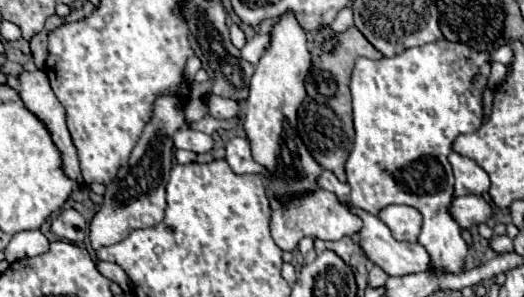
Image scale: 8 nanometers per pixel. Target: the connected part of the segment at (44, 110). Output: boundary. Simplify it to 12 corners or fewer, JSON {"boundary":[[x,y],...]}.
{"boundary":[[43,71],[19,73],[23,105],[47,127],[61,169],[83,185],[65,109]]}

